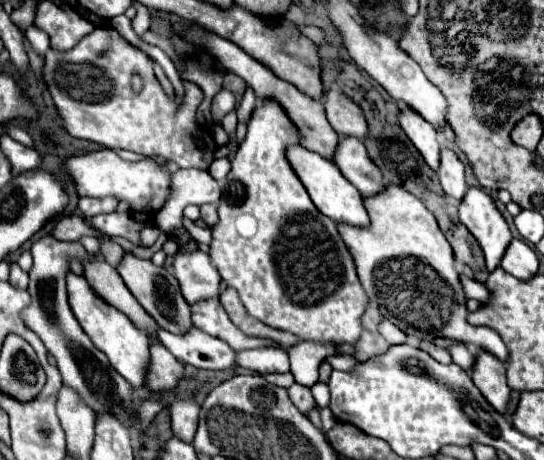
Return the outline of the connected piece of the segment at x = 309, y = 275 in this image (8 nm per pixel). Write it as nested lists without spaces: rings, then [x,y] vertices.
[[[271,97],[259,101],[249,117],[247,135],[233,159],[233,171],[227,175],[219,203],[219,223],[213,227],[209,255],[221,279],[229,287],[237,289],[247,311],[259,321],[275,329],[287,329],[303,341],[353,345],[361,335],[359,319],[367,305],[367,295],[357,279],[353,259],[337,231],[337,225],[315,209],[307,189],[295,175],[287,159],[287,149],[291,145],[301,145],[301,135],[287,111]]]

